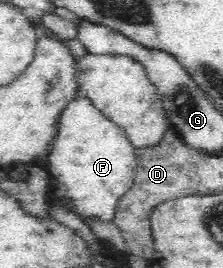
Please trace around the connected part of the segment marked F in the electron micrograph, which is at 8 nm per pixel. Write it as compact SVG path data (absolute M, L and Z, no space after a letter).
M80 93L62 110L58 134L48 154L48 174L54 178L48 184L48 196L60 206L70 208L86 224L112 222L120 198L132 188L136 177L135 148L125 130L108 120Z

